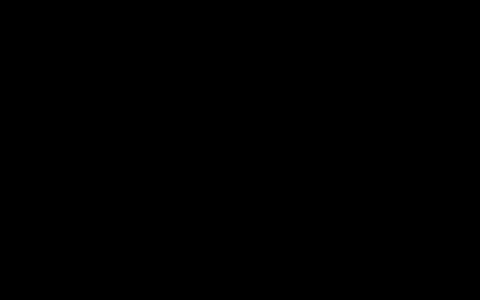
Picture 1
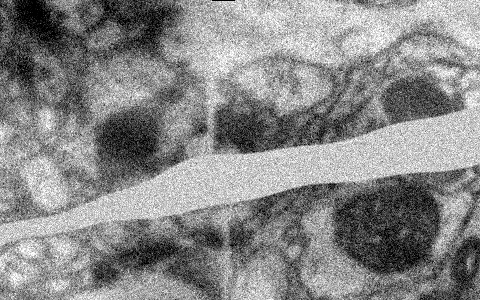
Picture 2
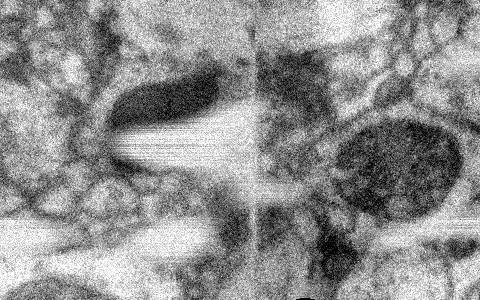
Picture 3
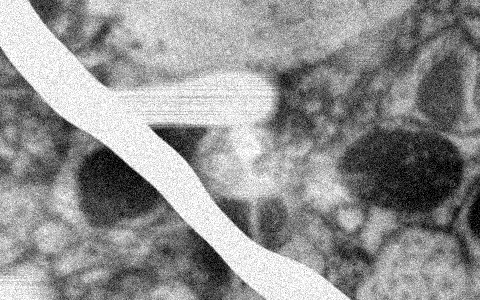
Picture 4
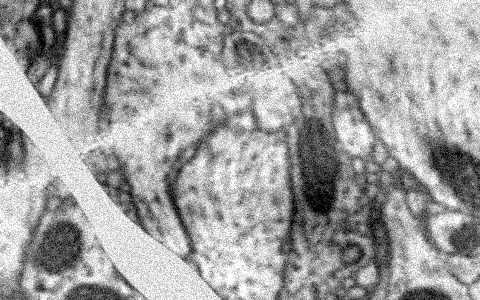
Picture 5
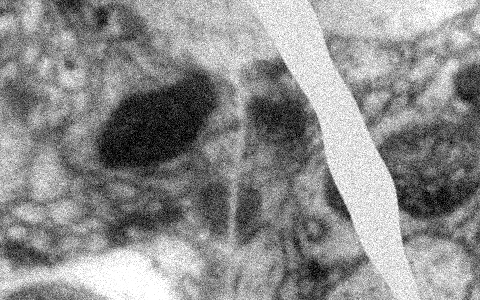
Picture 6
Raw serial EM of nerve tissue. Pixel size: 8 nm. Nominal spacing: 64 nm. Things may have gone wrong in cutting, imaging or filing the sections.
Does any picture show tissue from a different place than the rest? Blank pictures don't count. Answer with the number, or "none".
5

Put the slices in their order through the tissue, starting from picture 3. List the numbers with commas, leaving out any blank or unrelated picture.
3, 4, 6, 2

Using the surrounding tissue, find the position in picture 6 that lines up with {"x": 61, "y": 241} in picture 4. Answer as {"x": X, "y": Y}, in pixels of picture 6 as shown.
{"x": 56, "y": 189}

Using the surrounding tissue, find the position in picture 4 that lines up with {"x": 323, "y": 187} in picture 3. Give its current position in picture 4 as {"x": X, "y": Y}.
{"x": 325, "y": 192}

